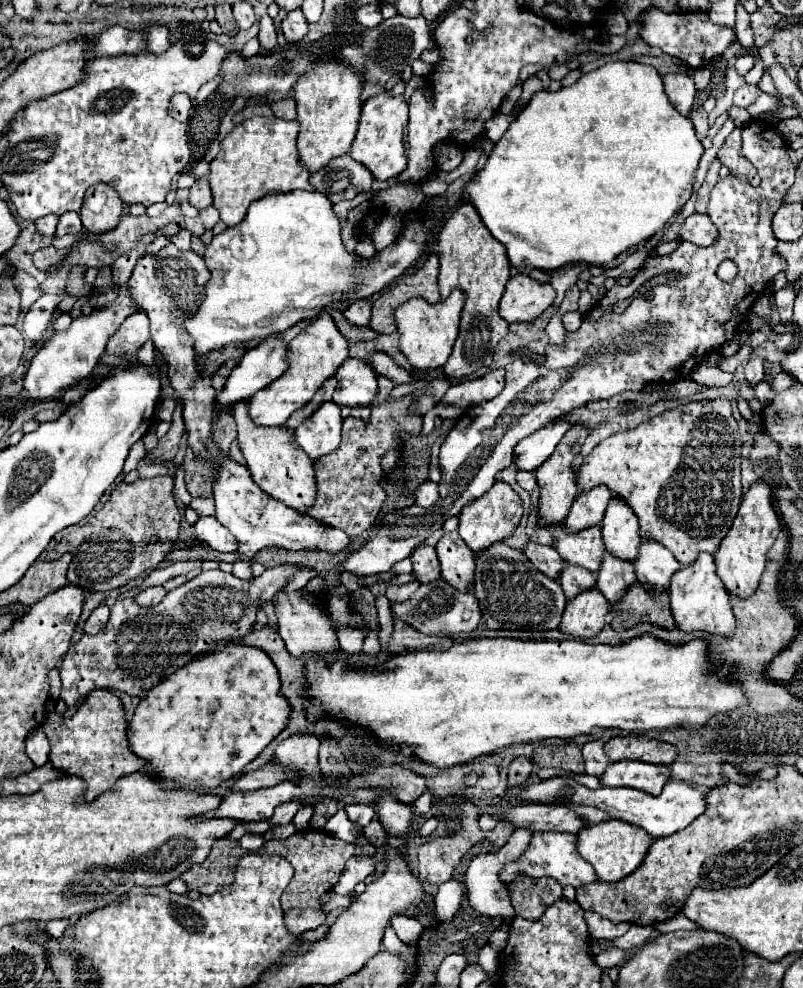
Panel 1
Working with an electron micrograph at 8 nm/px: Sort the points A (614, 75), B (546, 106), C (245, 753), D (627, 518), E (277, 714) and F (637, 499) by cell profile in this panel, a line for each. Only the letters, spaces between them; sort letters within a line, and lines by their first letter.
A B
C E
D
F

